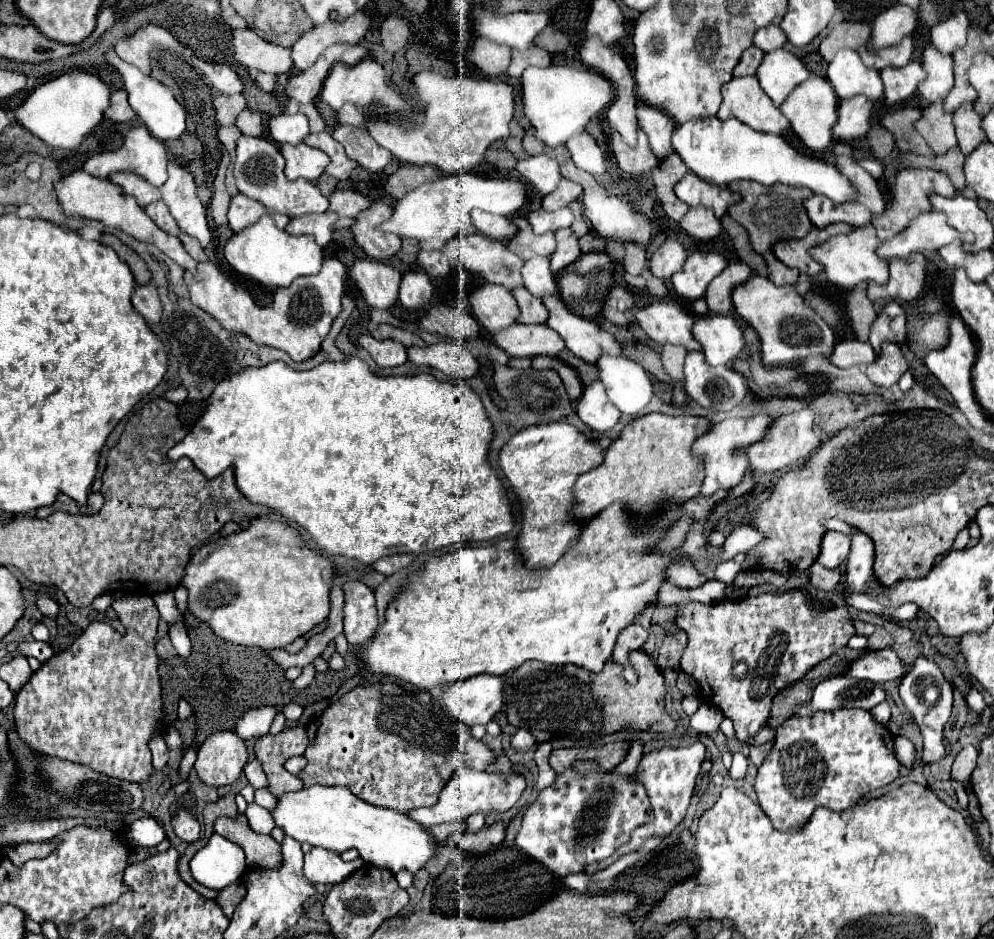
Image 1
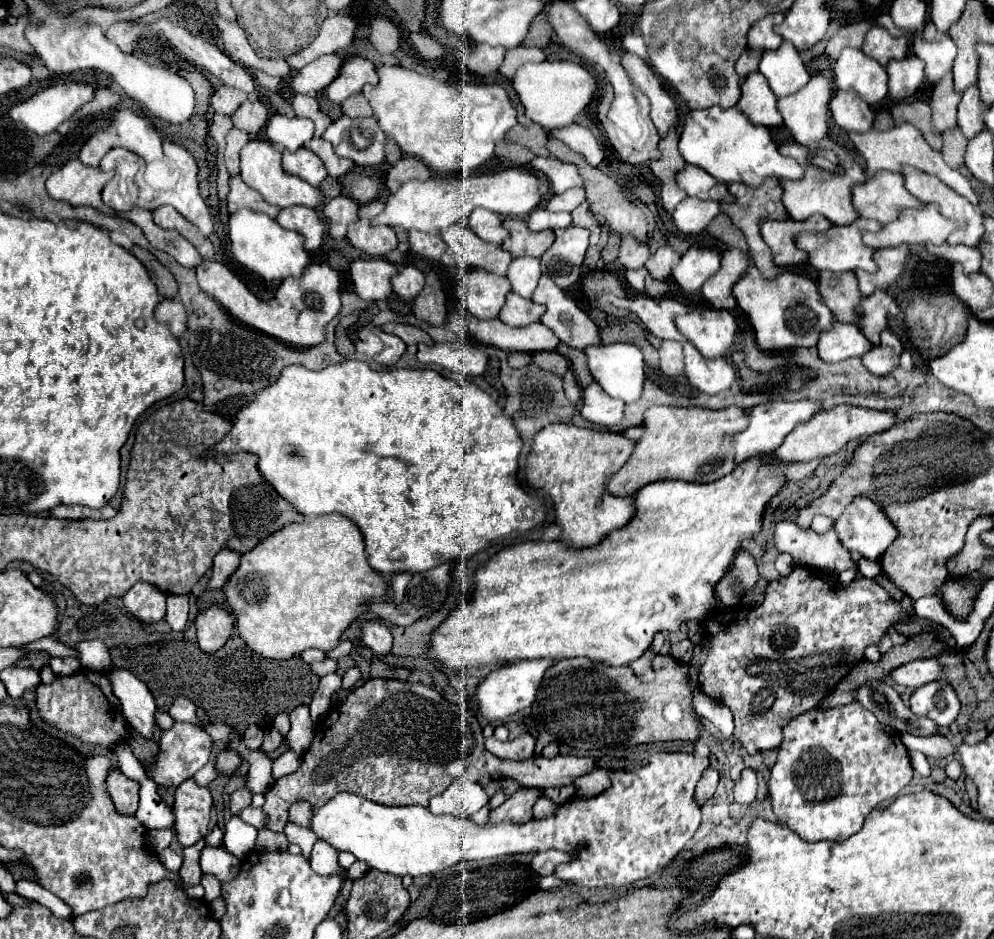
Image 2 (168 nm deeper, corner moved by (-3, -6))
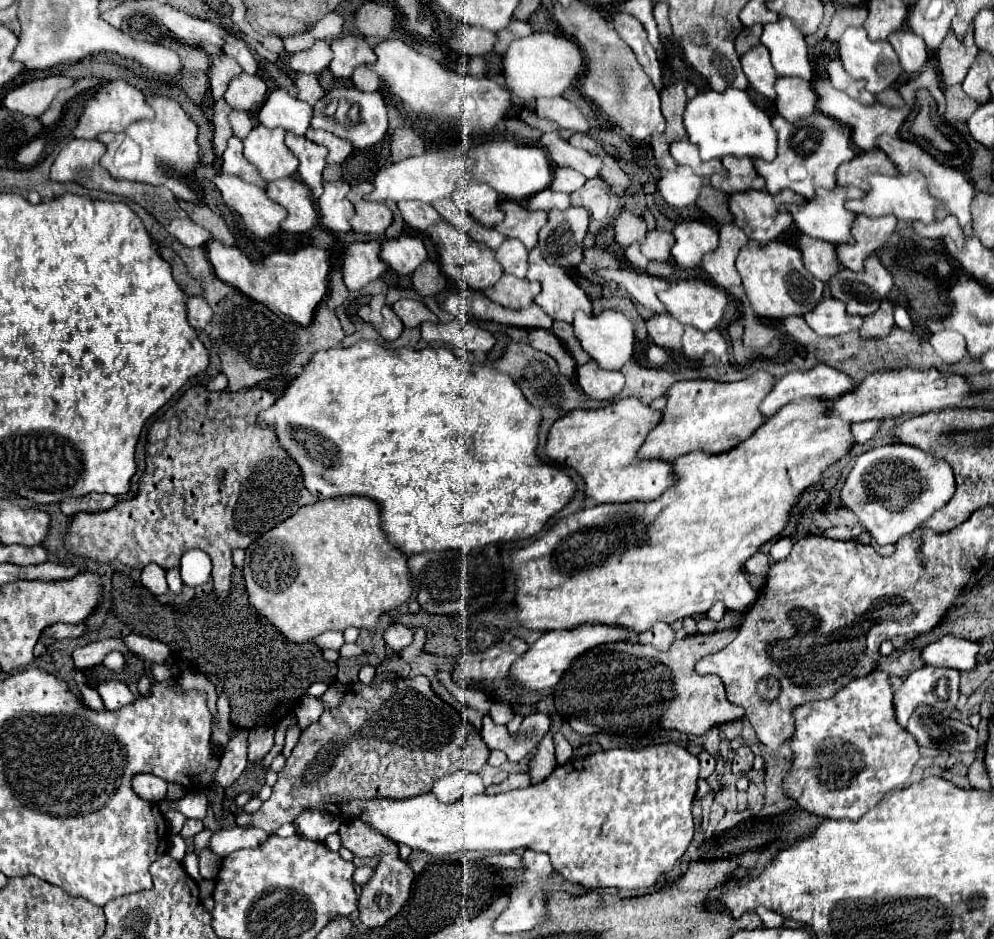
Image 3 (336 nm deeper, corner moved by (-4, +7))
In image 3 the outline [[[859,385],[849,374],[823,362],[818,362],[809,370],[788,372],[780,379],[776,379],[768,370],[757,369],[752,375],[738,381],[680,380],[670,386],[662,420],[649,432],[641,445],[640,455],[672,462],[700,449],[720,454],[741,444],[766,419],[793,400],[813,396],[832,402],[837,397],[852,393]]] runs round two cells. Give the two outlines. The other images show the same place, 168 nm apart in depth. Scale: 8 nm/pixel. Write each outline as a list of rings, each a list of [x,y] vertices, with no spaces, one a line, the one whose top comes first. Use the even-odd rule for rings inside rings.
[[[818,362],[809,370],[791,371],[786,376],[776,379],[776,384],[769,394],[765,396],[763,402],[761,402],[760,409],[765,419],[768,419],[776,414],[781,407],[793,400],[813,396],[832,402],[837,397],[852,393],[852,390],[857,389],[859,385],[860,383],[856,379],[851,378],[844,371],[837,370],[833,366],[828,366],[828,363]]]
[[[757,369],[752,375],[738,381],[702,380],[699,378],[675,382],[667,392],[668,401],[662,420],[649,432],[645,442],[641,445],[640,455],[644,458],[661,458],[661,460],[672,462],[672,460],[695,450],[703,449],[713,454],[732,450],[753,435],[757,428],[766,422],[760,405],[775,384],[776,377],[765,369]]]

